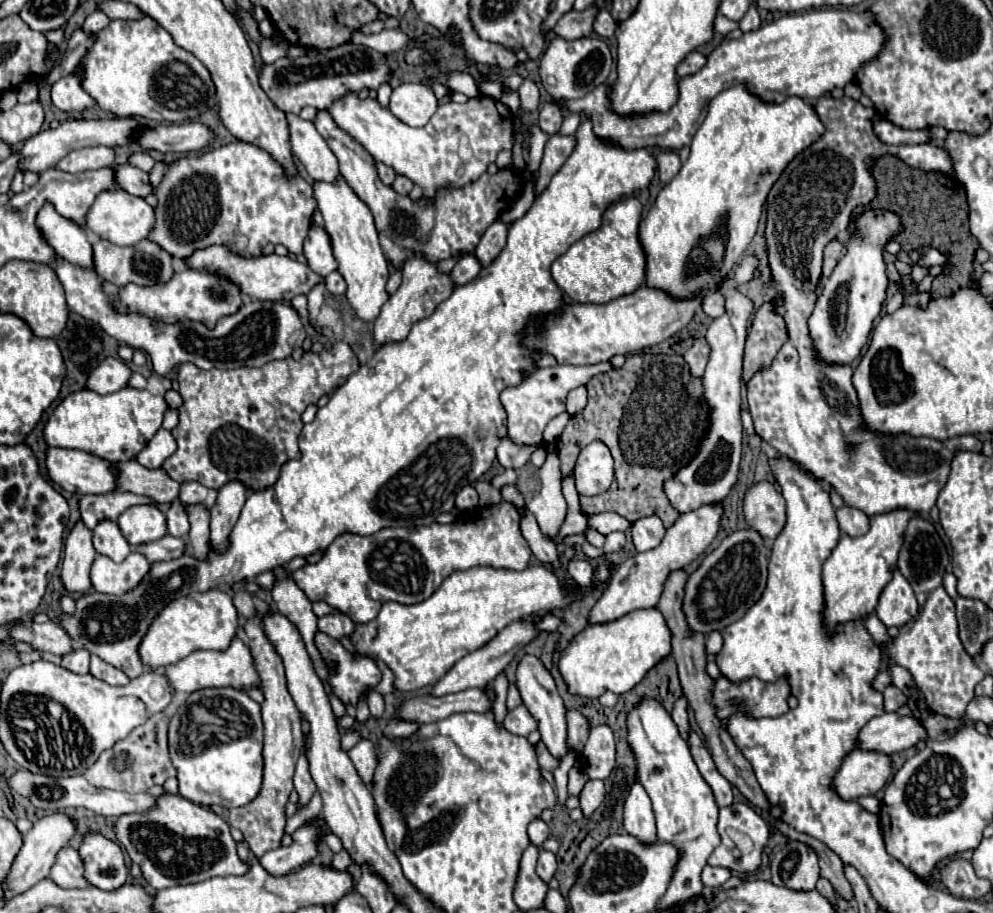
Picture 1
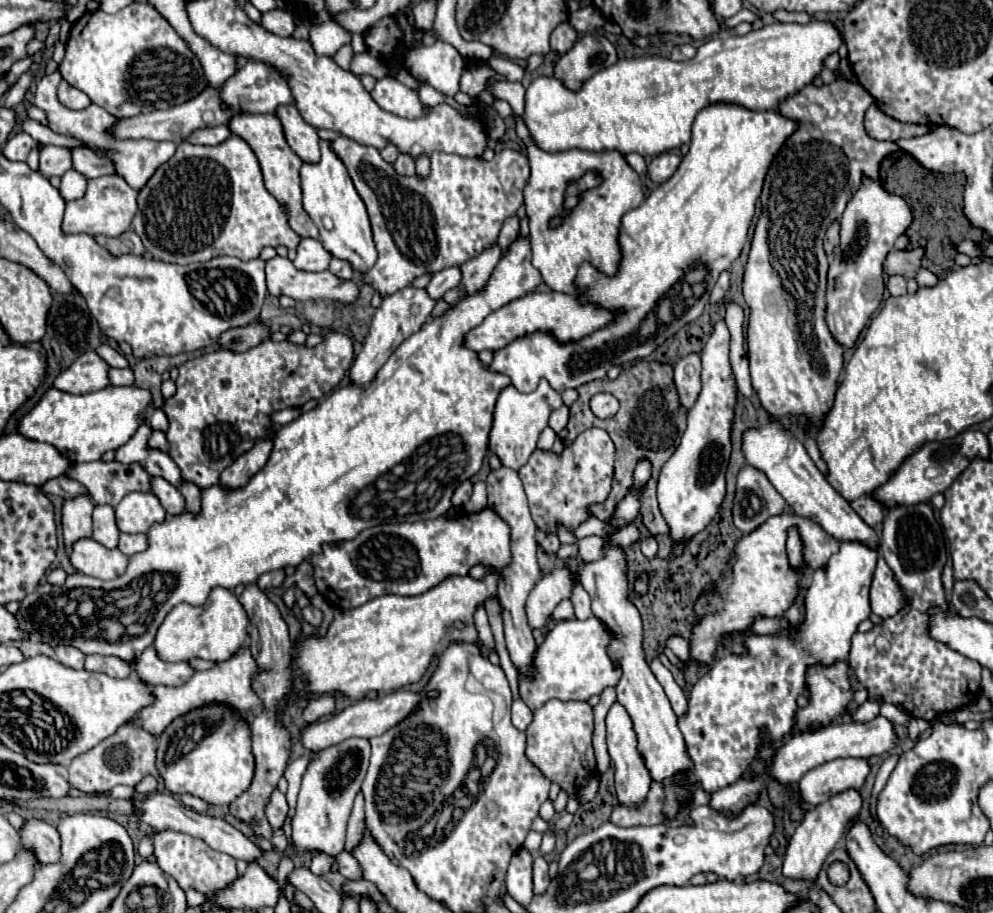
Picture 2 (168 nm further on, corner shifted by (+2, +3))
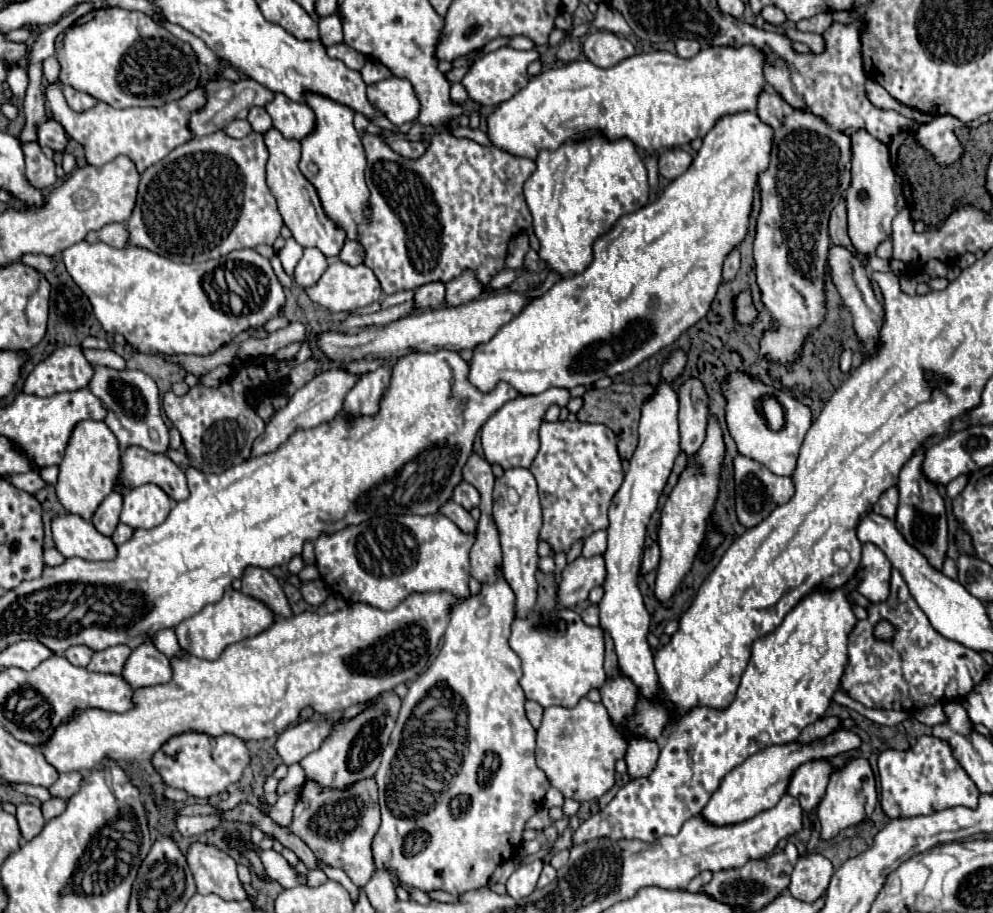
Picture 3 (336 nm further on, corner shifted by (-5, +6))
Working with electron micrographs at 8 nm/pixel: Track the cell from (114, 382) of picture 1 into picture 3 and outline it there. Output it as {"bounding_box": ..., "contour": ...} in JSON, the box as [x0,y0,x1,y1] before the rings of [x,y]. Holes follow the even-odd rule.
{"bounding_box":[23,347,93,397],"contour":[[[61,347],[35,365],[23,383],[23,393],[49,397],[61,391],[77,391],[87,387],[89,375],[93,375],[93,367],[83,357],[81,349]]]}

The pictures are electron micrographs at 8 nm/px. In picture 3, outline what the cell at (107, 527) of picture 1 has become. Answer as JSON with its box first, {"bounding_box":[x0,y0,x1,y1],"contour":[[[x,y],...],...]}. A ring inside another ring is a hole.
{"bounding_box":[91,491,123,535],"contour":[[[111,491],[101,505],[97,507],[97,511],[91,517],[93,527],[101,533],[101,535],[113,535],[113,527],[117,527],[119,523],[119,515],[121,515],[121,505],[123,505],[123,497],[117,491]]]}

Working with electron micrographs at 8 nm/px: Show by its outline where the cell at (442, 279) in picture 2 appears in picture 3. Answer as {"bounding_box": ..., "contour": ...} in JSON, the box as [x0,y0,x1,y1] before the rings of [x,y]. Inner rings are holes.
{"bounding_box":[413,283,445,311],"contour":[[[427,283],[415,289],[413,307],[417,311],[423,309],[437,309],[445,299],[445,285],[443,283]]]}

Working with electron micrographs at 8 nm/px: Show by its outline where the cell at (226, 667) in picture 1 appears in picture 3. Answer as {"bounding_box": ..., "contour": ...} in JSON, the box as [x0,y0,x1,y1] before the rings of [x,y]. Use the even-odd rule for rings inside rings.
{"bounding_box":[121,643,169,687],"contour":[[[143,643],[129,655],[121,677],[133,687],[149,687],[169,681],[169,659],[151,643]]]}

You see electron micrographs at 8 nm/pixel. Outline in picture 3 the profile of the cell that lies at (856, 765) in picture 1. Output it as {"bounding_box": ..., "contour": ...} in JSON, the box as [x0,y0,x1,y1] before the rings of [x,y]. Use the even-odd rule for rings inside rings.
{"bounding_box":[787,759,833,813],"contour":[[[821,759],[807,761],[793,771],[787,793],[801,801],[805,813],[811,813],[817,807],[817,803],[823,799],[831,771],[833,767]]]}

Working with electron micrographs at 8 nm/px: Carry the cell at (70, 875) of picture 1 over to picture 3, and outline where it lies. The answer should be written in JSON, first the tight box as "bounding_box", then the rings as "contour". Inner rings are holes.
{"bounding_box":[15,803,45,841],"contour":[[[21,803],[21,805],[17,805],[15,817],[19,821],[21,835],[27,841],[33,839],[33,835],[37,835],[37,831],[41,831],[41,827],[45,825],[45,819],[41,815],[41,809],[37,805],[33,805],[33,803]]]}

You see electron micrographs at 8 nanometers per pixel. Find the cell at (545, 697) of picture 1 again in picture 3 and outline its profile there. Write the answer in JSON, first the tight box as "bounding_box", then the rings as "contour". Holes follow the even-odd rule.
{"bounding_box":[493,469,541,617],"contour":[[[507,469],[493,489],[493,517],[497,521],[501,549],[503,549],[503,575],[517,595],[517,617],[527,617],[537,599],[537,541],[541,529],[541,505],[537,495],[537,481],[529,469]],[[511,495],[514,497],[512,498]],[[511,499],[516,499],[511,503]]]}

